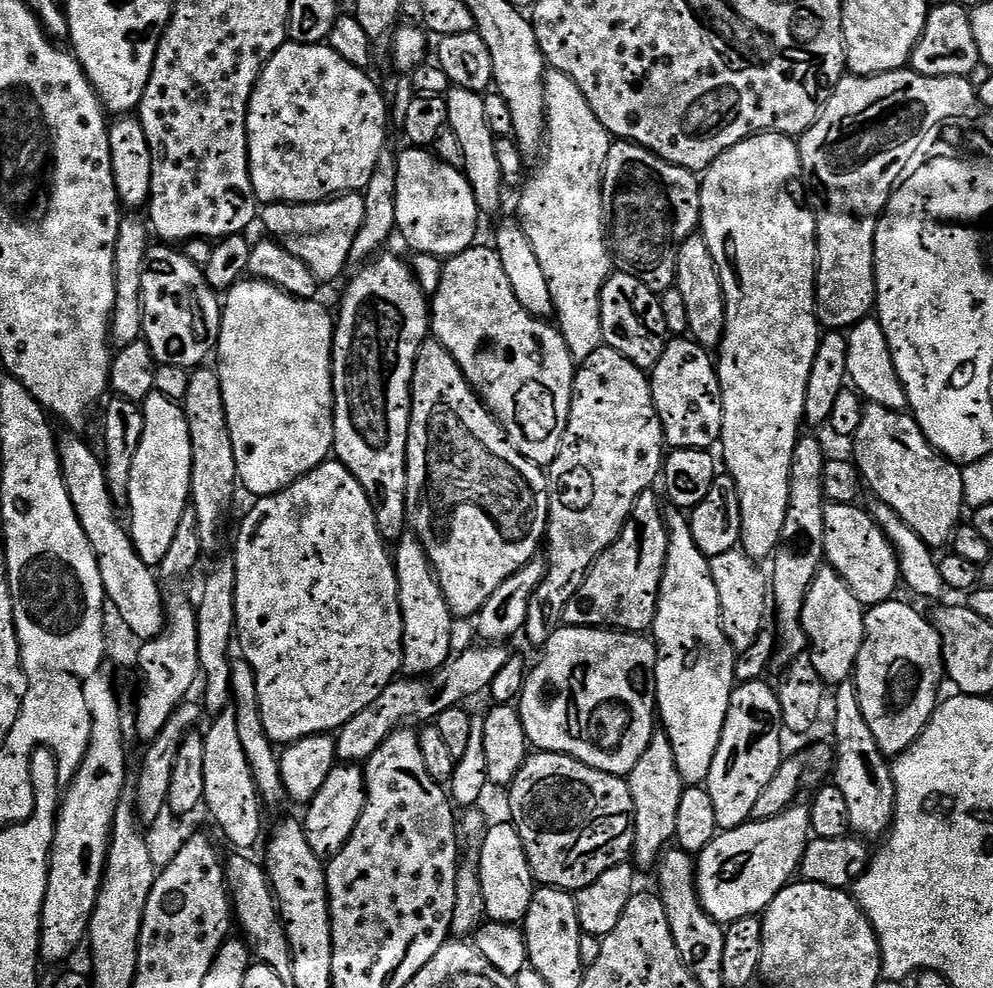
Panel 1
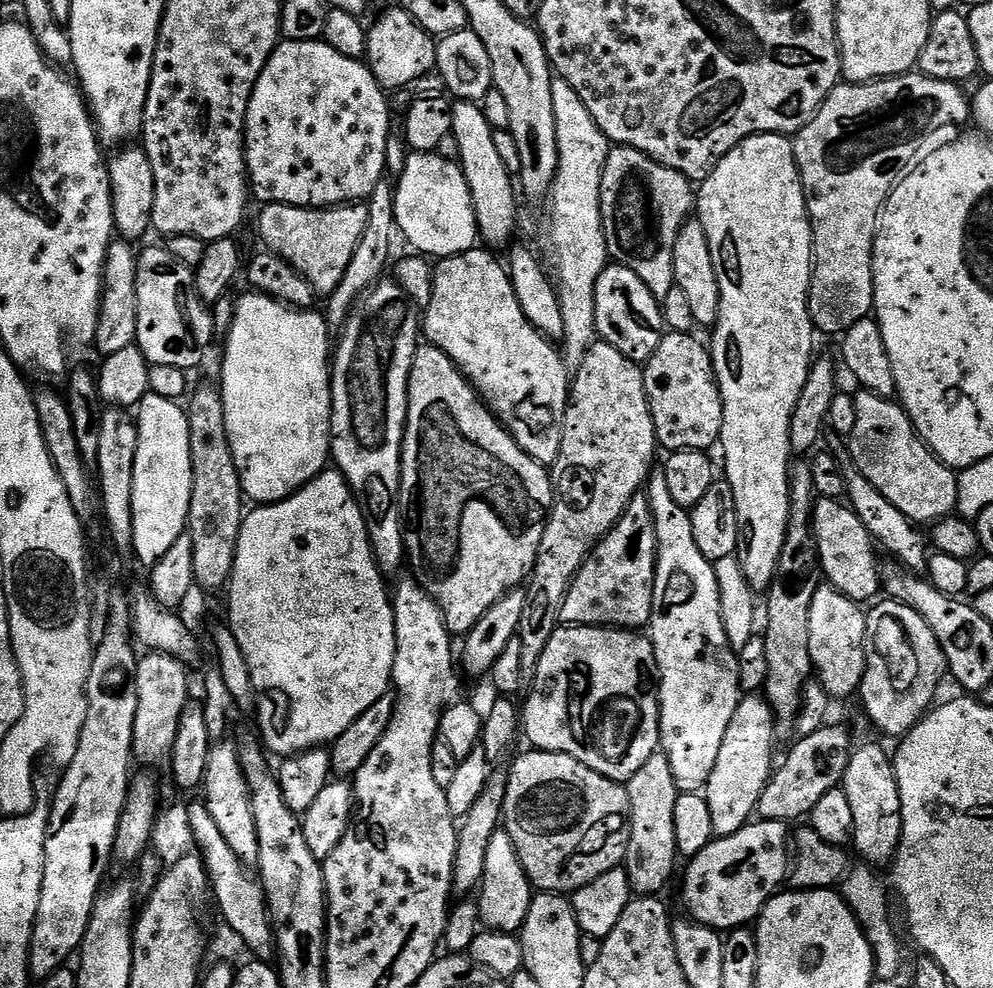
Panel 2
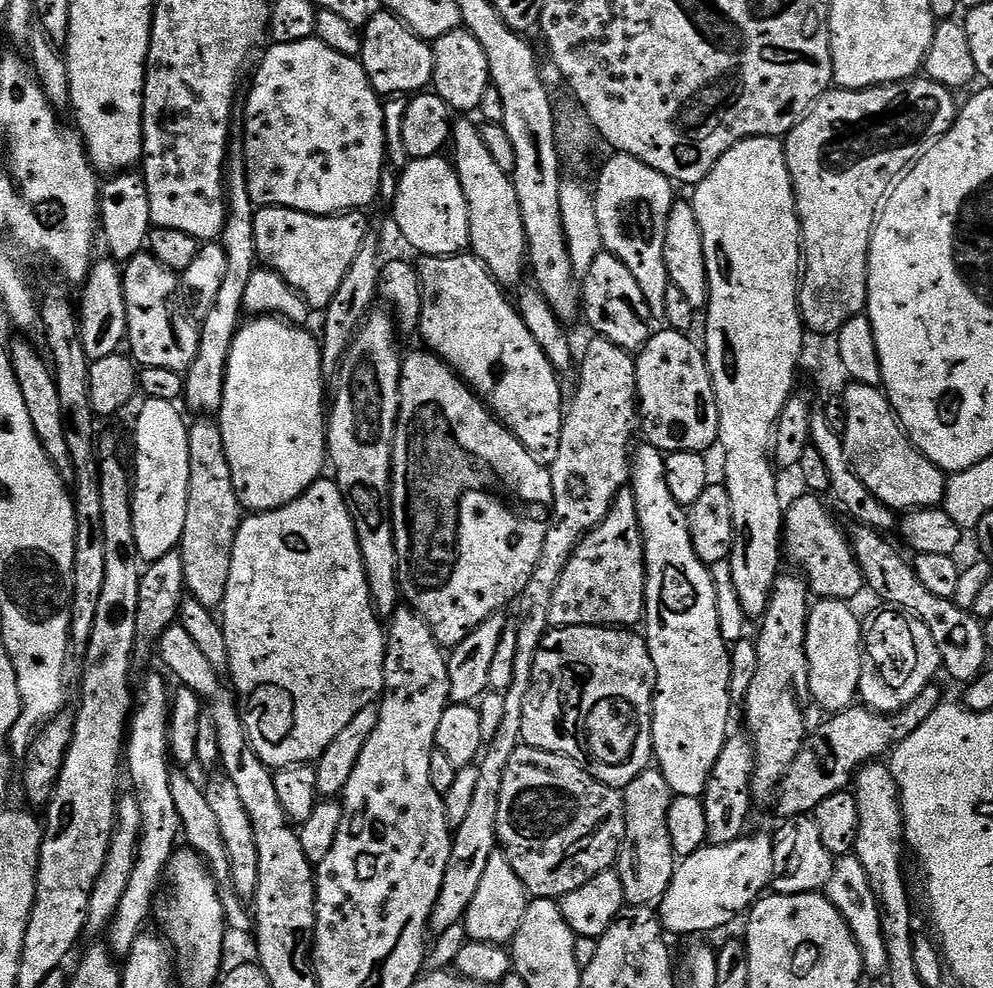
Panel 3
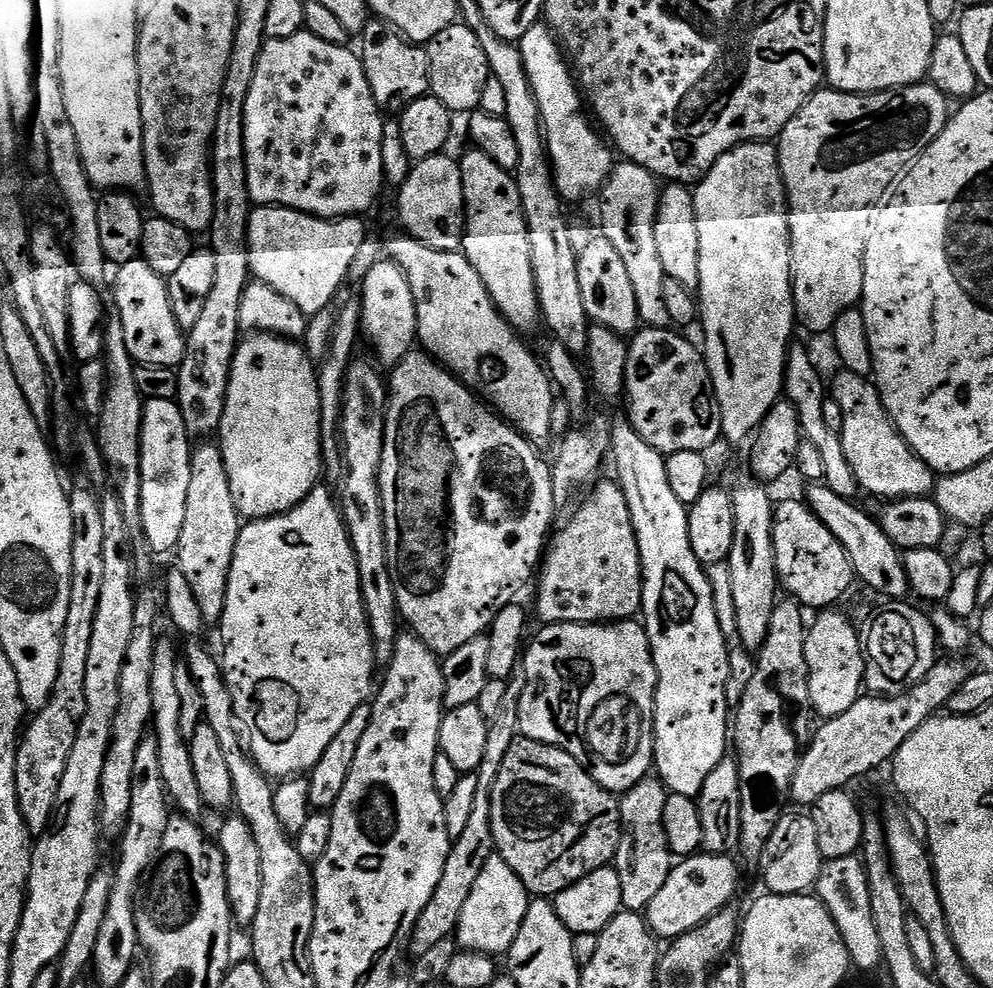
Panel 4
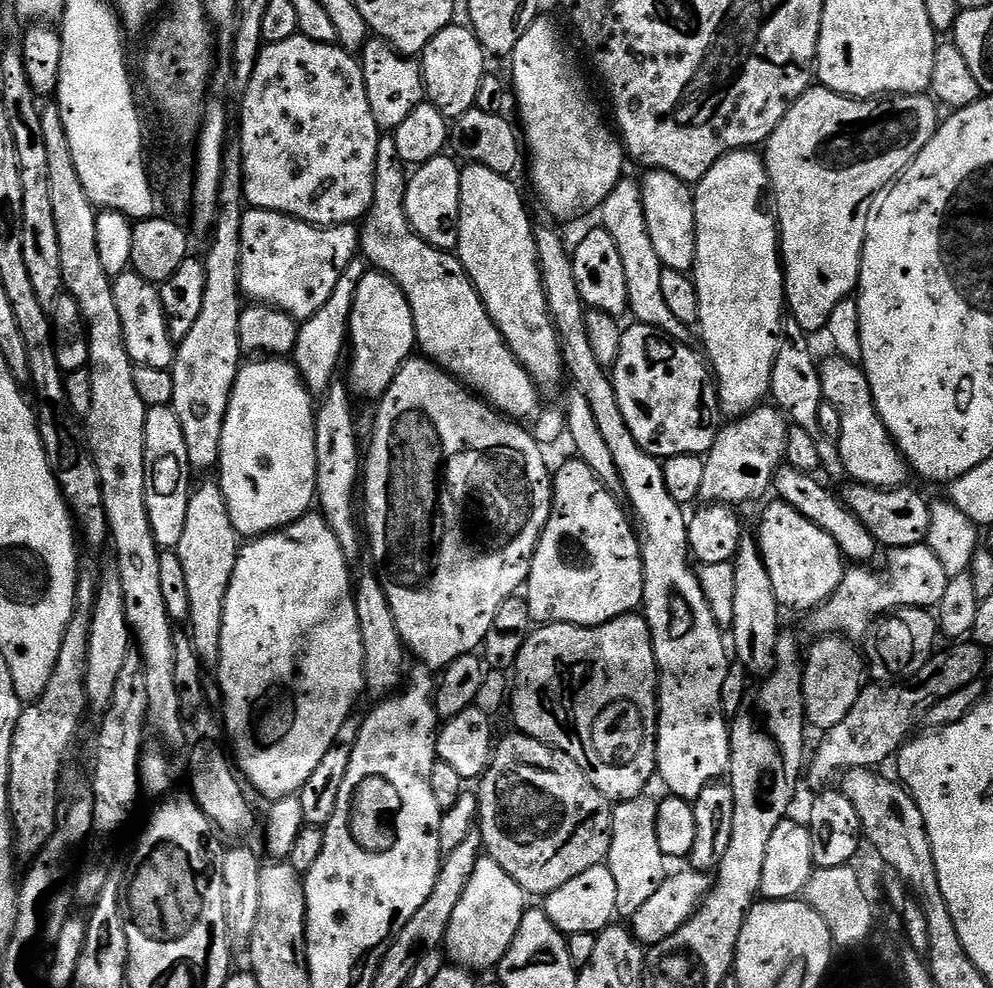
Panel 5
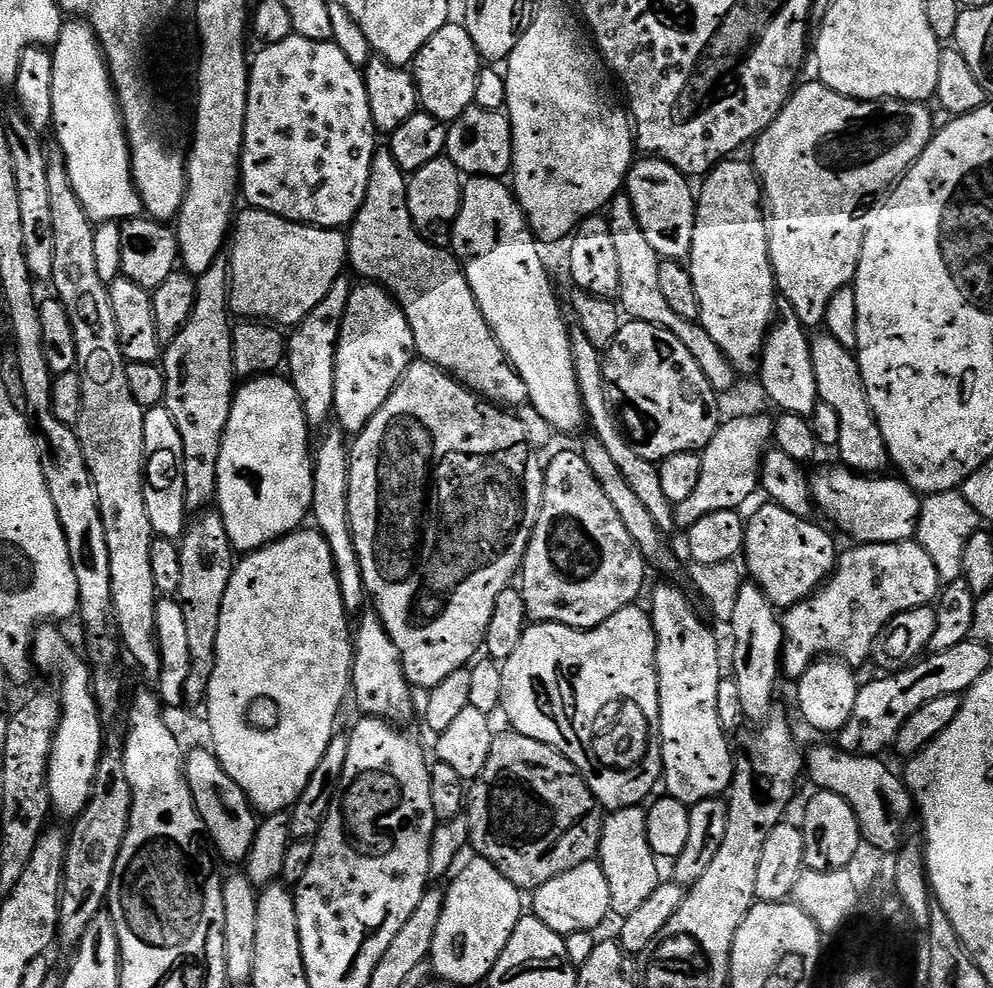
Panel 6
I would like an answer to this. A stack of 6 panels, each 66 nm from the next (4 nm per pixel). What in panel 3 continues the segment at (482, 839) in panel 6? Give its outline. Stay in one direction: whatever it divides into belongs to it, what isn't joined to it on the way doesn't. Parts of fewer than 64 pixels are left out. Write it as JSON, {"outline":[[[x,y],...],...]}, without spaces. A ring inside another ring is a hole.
{"outline":[[[521,746],[510,754],[510,762],[506,765],[506,774],[502,778],[502,794],[498,798],[498,822],[496,823],[496,839],[499,847],[504,853],[504,857],[514,866],[514,874],[523,882],[529,897],[542,900],[556,900],[561,896],[570,894],[578,890],[578,886],[586,886],[590,878],[598,874],[609,871],[615,865],[616,858],[620,854],[620,843],[624,841],[624,831],[626,830],[626,818],[624,817],[624,798],[617,789],[603,784],[591,776],[578,762],[574,762],[568,756],[563,756],[557,752],[547,752],[541,748],[529,748]]]}

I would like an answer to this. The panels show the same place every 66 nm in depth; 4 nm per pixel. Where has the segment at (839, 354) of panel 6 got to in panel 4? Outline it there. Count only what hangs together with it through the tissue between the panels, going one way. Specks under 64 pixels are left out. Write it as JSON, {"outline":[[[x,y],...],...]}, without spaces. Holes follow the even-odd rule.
{"outline":[[[840,370],[830,380],[830,398],[838,402],[842,410],[842,430],[838,433],[842,450],[846,450],[846,462],[854,470],[854,478],[861,489],[872,496],[884,496],[885,501],[904,500],[908,496],[927,497],[936,487],[937,477],[912,453],[912,448],[888,417],[875,383],[869,377]]]}

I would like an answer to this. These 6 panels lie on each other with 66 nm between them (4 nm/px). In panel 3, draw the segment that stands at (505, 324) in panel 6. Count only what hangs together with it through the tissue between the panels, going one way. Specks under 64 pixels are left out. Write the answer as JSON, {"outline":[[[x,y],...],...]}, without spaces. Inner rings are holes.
{"outline":[[[460,118],[455,121],[450,141],[451,159],[454,161],[454,176],[460,179],[460,192],[464,195],[464,204],[468,207],[468,240],[472,243],[471,255],[486,265],[492,277],[502,286],[508,284],[519,285],[520,275],[526,272],[526,245],[528,239],[522,226],[522,210],[518,206],[518,194],[512,185],[512,177],[509,173],[494,162],[490,150],[486,150],[486,142],[482,142],[482,134],[477,125],[472,125],[468,118]]]}

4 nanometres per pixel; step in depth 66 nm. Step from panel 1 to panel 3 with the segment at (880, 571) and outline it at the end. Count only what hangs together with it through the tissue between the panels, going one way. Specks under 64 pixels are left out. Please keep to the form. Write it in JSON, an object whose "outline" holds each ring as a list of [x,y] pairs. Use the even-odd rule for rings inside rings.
{"outline":[[[803,494],[791,505],[787,505],[784,513],[784,531],[782,533],[782,548],[797,564],[813,597],[820,600],[855,601],[855,596],[865,591],[864,575],[856,555],[852,552],[852,542],[847,531],[836,525],[834,517],[828,513],[821,497],[816,494]]]}

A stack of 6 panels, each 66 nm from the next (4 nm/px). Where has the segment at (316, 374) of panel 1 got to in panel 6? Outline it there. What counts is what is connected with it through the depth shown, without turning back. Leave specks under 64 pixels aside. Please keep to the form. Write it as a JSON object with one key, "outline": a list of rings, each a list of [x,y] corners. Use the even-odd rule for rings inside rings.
{"outline":[[[269,374],[239,385],[220,447],[215,499],[226,534],[237,553],[257,552],[259,548],[265,548],[267,544],[297,531],[303,525],[300,523],[309,519],[314,498],[314,478],[313,453],[310,444],[308,448],[308,434],[310,427],[303,414],[303,404],[288,378]]]}

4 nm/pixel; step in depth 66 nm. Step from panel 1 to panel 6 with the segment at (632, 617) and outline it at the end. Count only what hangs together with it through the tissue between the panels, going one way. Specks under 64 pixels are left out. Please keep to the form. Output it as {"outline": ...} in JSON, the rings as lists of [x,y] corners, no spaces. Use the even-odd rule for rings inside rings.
{"outline":[[[579,451],[560,452],[544,468],[544,493],[538,522],[532,531],[522,565],[522,591],[529,621],[565,624],[567,628],[597,628],[618,610],[633,607],[644,588],[646,563],[625,523],[606,498]]]}

